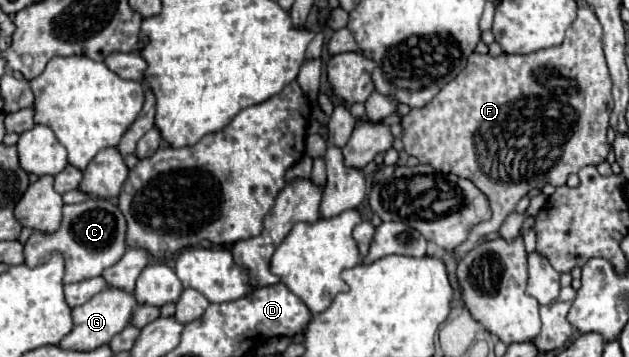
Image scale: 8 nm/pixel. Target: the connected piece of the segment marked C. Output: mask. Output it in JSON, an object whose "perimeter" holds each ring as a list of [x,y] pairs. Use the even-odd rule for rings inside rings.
{"perimeter":[[[89,198],[81,204],[67,204],[63,206],[63,218],[61,226],[55,234],[43,234],[33,232],[23,248],[25,264],[29,268],[41,266],[49,262],[53,252],[63,254],[65,258],[65,284],[83,282],[95,276],[101,276],[101,272],[109,266],[113,266],[121,254],[125,254],[125,218],[115,202],[103,200],[103,198]]]}

